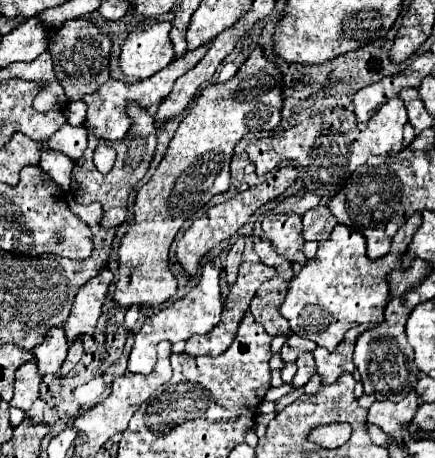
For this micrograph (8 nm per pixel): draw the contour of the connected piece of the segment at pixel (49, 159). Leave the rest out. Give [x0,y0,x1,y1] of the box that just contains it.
[40,148,72,192]

